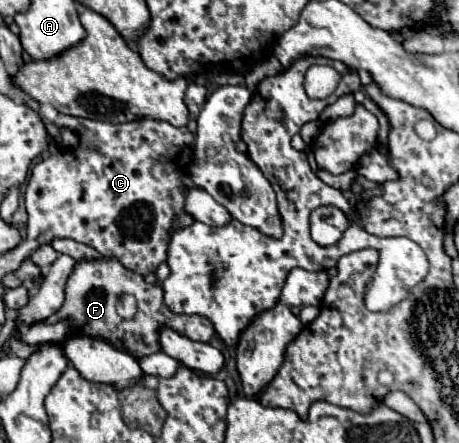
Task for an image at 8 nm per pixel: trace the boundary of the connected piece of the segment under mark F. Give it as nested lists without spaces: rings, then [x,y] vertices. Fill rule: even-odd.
[[[117,258],[79,260],[75,264],[73,274],[67,280],[63,308],[55,312],[51,318],[47,318],[45,322],[53,324],[63,318],[69,318],[73,322],[73,328],[71,328],[73,334],[89,334],[89,336],[105,338],[115,348],[125,350],[137,358],[161,350],[159,326],[171,326],[179,334],[197,342],[209,342],[213,336],[213,326],[207,318],[171,314],[171,310],[163,306],[163,288],[159,284],[147,284],[141,274],[127,270]],[[121,294],[133,294],[137,298],[137,314],[133,316],[133,320],[123,320],[117,314],[117,300]]]

